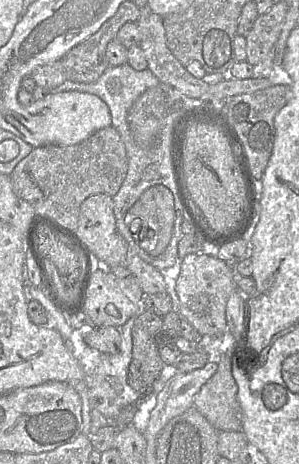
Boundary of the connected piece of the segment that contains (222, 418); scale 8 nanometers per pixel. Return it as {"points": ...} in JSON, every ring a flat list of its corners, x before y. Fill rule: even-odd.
{"points":[[231,355,221,356,216,373,201,387,194,396,193,406,218,431,240,431,242,412,237,400,238,386,232,375]]}

